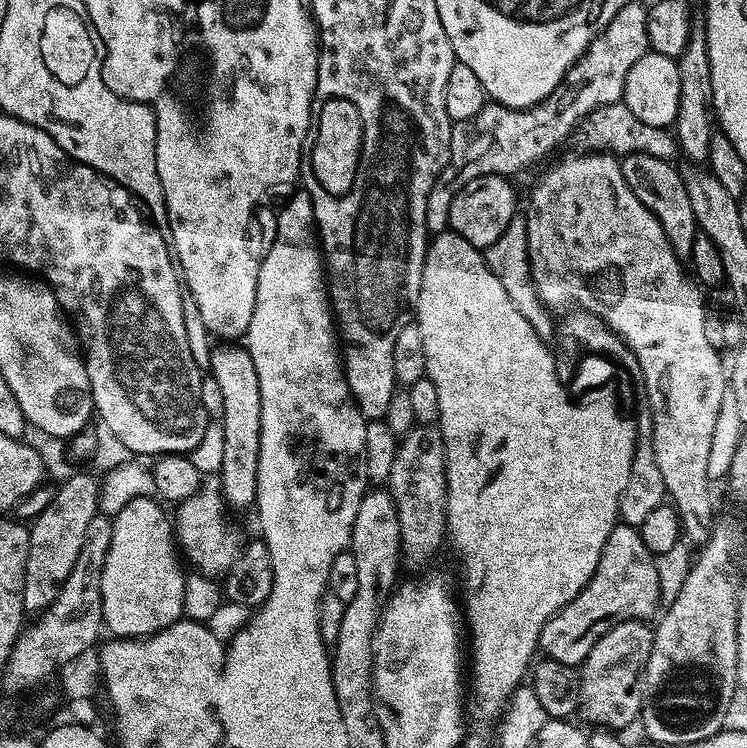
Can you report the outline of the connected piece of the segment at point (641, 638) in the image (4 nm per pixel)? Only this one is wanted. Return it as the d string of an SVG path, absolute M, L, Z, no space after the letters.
M624 620L621 624L615 624L610 631L603 636L590 650L588 657L584 659L580 677L580 711L581 717L592 723L597 729L621 730L628 728L632 723L641 719L644 710L644 675L650 662L652 647L656 641L653 629L643 620Z

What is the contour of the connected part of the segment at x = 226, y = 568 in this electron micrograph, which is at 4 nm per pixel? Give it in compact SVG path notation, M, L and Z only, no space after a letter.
M208 482L201 488L194 498L190 498L185 504L179 505L174 512L175 539L182 549L183 555L188 555L188 560L193 564L195 571L201 576L211 578L224 578L236 565L236 558L242 551L240 536L231 532L224 525L224 510L226 503L224 493L219 483Z

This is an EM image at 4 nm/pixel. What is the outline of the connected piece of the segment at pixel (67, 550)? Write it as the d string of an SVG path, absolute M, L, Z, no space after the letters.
M75 474L63 482L65 484L59 487L54 502L44 513L36 517L30 528L32 537L24 595L24 610L28 614L46 611L58 598L70 574L74 574L74 566L78 566L78 554L82 554L82 546L86 546L90 522L94 522L94 518L101 515L99 479Z

